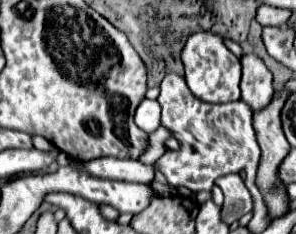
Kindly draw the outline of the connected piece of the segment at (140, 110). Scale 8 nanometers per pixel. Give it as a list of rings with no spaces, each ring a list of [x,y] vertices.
[[[143,99],[141,105],[137,107],[135,111],[135,123],[137,127],[145,129],[147,133],[155,131],[159,125],[161,125],[161,119],[159,119],[159,103],[157,101],[151,101],[151,99]]]

